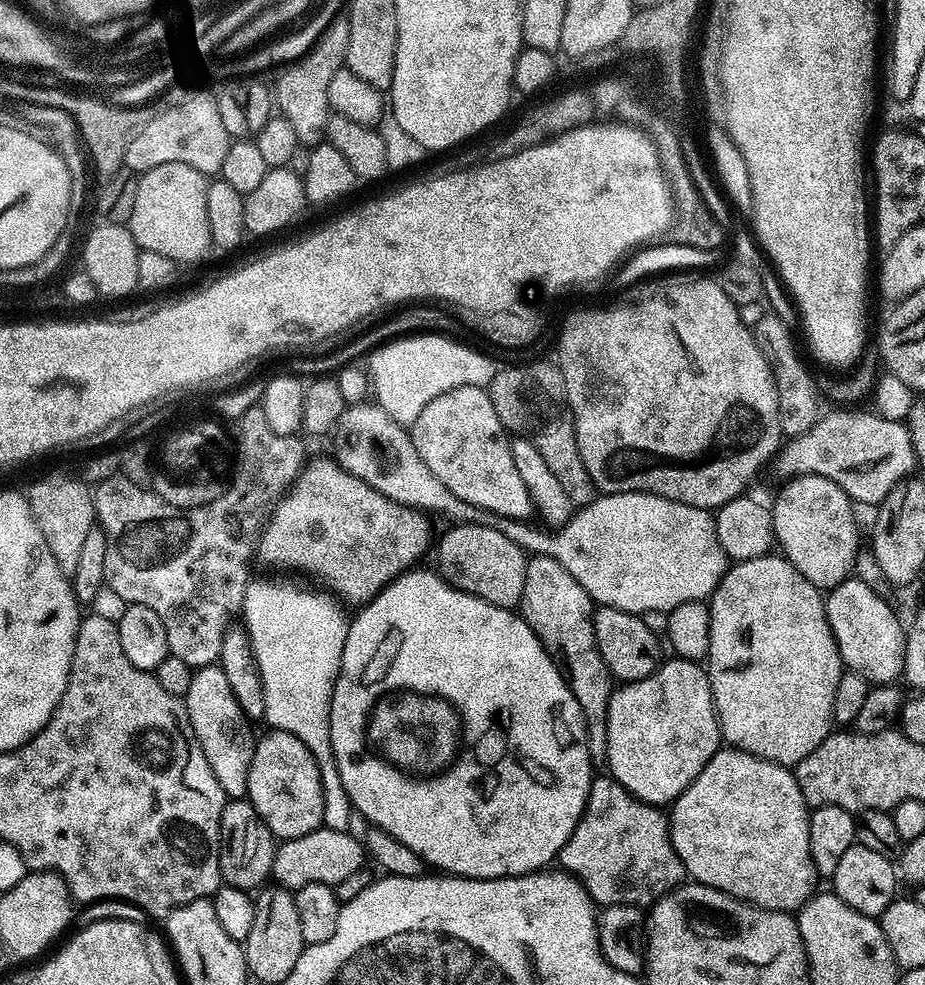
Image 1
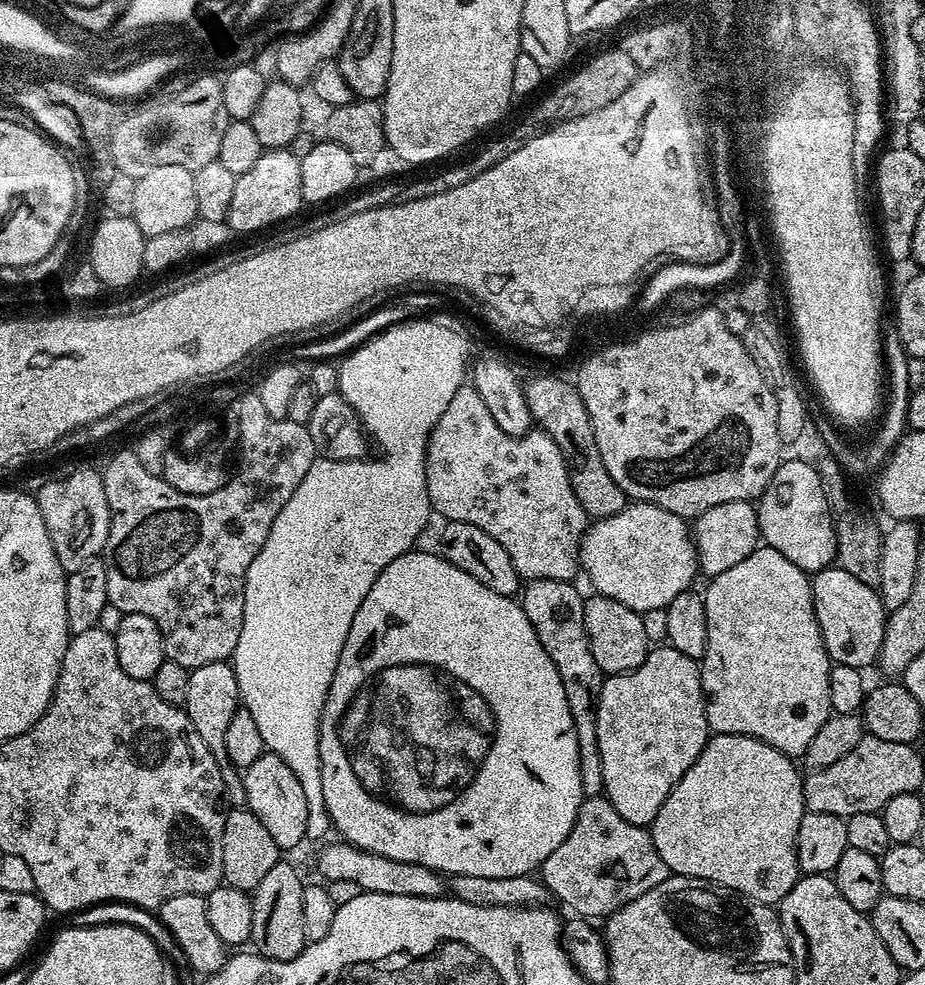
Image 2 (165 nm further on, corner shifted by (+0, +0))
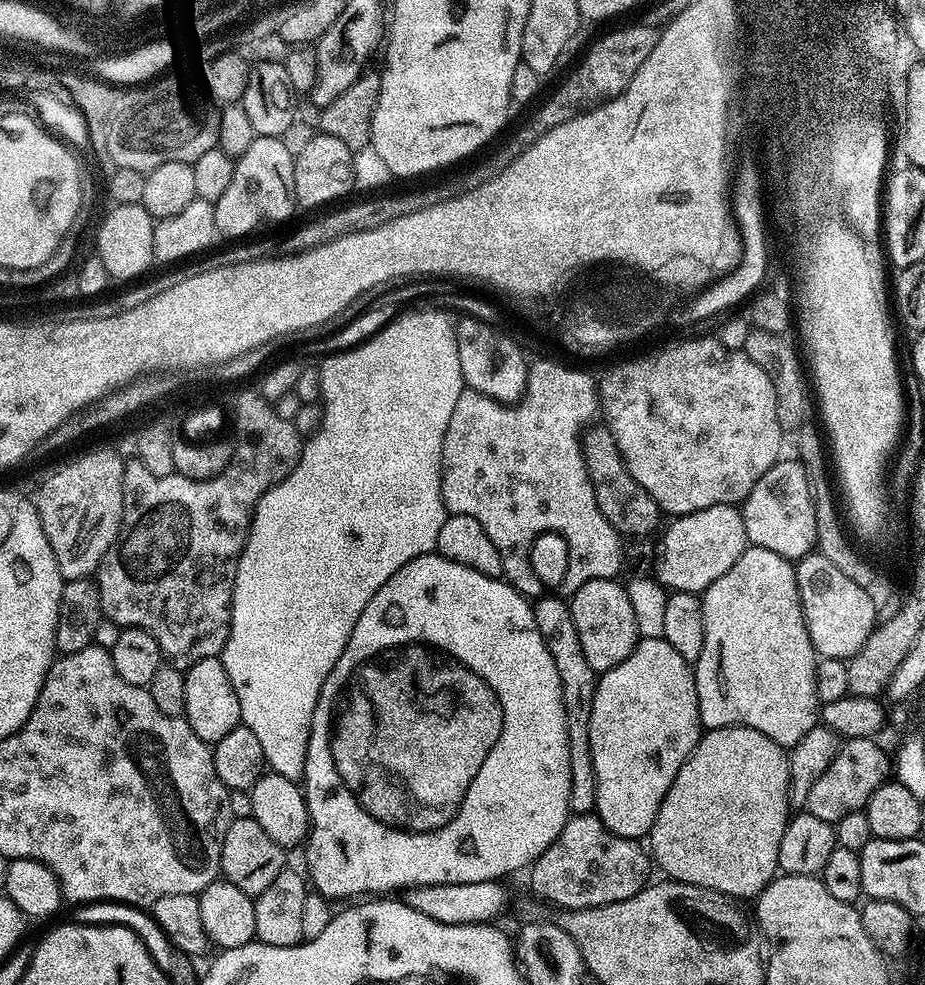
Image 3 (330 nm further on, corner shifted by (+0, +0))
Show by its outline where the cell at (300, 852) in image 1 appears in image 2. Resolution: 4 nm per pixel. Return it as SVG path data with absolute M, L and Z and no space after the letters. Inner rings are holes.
M325 843L320 852L320 872L328 880L353 880L360 892L377 892L378 894L406 894L410 898L434 898L445 895L446 880L443 875L414 862L398 862L382 854L367 852L355 848L353 844Z

